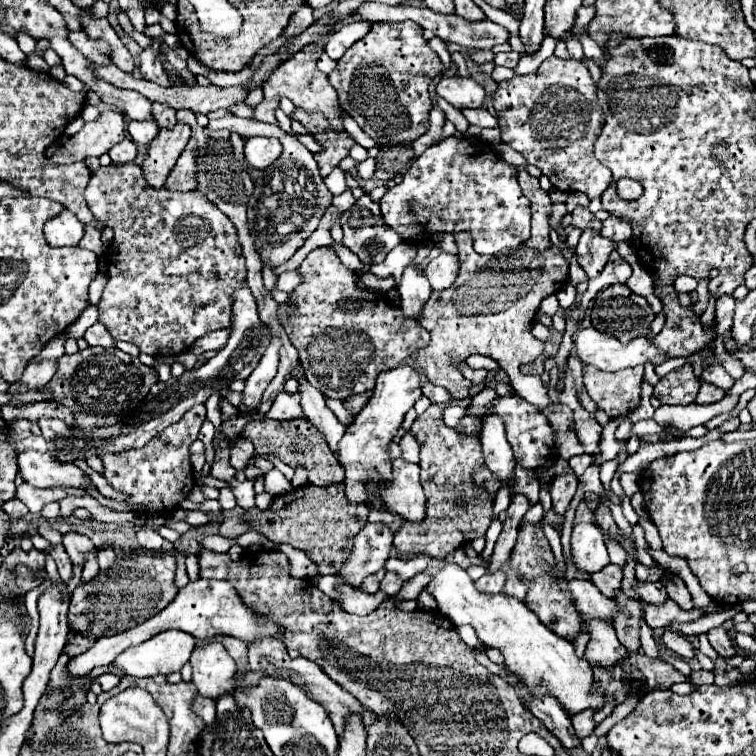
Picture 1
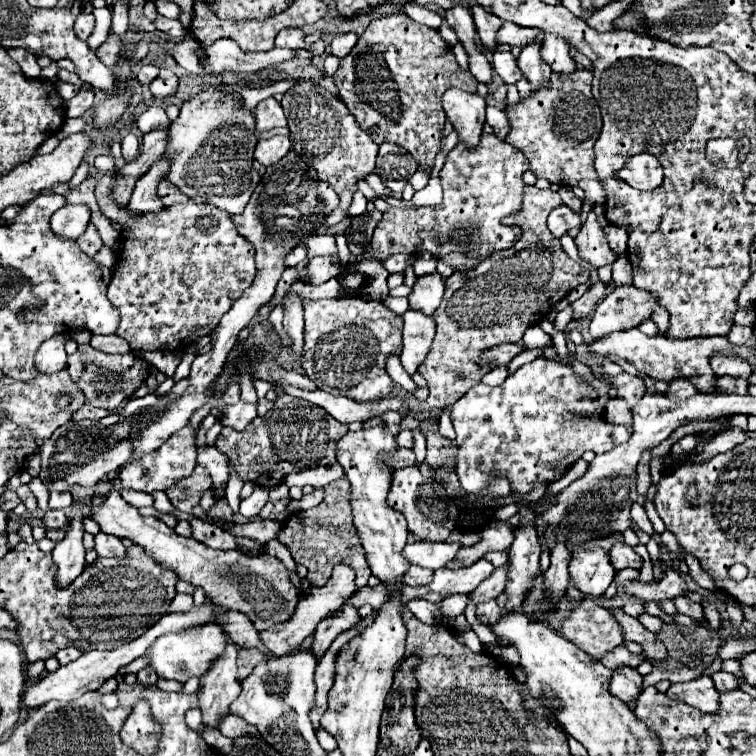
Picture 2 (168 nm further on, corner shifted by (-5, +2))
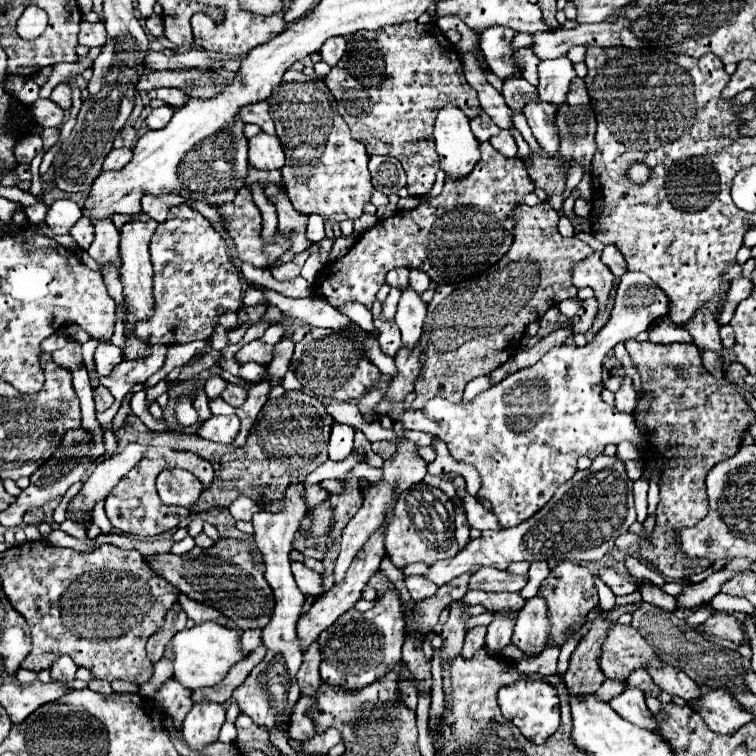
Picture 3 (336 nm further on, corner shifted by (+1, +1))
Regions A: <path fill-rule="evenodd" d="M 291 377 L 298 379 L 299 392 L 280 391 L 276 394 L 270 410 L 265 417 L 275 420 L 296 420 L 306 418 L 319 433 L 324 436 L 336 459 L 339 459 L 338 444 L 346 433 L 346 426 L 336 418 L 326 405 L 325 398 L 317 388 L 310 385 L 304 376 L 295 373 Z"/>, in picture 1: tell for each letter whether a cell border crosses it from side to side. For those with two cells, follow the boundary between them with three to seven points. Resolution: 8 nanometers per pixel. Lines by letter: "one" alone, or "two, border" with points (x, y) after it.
A: two, border (299, 390), (300, 405), (305, 417)

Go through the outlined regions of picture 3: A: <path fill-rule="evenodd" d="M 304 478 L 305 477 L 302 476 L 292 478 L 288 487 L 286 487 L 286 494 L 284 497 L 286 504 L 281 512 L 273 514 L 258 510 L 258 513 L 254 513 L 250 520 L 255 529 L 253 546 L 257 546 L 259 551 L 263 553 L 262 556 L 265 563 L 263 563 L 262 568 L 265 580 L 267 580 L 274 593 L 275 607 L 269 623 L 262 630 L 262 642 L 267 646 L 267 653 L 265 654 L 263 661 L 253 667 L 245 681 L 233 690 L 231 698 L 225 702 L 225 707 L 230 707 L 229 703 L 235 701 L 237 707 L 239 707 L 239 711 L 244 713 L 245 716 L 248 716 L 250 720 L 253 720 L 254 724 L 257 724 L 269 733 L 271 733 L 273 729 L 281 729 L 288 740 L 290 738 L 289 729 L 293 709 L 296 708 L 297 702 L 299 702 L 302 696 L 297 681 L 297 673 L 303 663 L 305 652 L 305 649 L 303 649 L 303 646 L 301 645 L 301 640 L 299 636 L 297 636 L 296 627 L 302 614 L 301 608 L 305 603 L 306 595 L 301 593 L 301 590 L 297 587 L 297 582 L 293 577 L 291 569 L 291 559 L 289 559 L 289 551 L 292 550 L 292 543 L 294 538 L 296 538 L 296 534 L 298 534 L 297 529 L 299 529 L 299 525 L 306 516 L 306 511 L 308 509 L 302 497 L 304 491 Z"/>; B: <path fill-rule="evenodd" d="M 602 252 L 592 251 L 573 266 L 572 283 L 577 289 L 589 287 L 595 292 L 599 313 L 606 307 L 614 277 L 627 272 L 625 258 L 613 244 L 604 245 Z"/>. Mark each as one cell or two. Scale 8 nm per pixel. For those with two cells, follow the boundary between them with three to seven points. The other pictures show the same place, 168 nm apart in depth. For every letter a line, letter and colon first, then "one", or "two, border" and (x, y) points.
A: one
B: two, border (601, 252), (600, 259), (614, 276)

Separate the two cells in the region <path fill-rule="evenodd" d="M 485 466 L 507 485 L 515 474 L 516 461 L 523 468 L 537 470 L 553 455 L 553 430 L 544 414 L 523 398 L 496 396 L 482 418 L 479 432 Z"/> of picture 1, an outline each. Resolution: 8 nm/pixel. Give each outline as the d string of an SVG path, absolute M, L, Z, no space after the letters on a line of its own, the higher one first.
M517 395L496 396L488 412L499 414L499 417L503 418L507 441L513 449L515 461L520 462L523 468L537 470L553 455L553 430L537 406L529 404Z
M487 412L482 418L479 432L483 449L485 466L501 480L501 485L507 485L515 474L515 456L506 437L503 418L499 414Z

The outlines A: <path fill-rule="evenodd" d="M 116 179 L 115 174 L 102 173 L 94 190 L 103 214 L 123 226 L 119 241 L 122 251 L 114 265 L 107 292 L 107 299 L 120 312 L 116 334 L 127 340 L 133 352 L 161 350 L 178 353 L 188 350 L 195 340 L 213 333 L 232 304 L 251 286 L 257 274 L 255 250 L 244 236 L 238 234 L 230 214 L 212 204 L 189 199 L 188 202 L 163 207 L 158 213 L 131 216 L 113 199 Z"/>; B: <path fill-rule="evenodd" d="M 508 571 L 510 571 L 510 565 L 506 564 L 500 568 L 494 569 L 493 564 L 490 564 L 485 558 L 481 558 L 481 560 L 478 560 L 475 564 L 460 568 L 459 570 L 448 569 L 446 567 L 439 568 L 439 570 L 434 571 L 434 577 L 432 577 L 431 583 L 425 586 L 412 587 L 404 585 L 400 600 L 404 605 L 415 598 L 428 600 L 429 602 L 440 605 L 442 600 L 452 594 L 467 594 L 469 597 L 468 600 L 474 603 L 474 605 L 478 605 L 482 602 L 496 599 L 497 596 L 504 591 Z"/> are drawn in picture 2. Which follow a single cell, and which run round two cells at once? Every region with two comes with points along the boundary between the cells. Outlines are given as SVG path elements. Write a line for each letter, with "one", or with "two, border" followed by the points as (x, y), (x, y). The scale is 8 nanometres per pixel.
A: one
B: two, border (494, 569), (481, 582), (468, 595)

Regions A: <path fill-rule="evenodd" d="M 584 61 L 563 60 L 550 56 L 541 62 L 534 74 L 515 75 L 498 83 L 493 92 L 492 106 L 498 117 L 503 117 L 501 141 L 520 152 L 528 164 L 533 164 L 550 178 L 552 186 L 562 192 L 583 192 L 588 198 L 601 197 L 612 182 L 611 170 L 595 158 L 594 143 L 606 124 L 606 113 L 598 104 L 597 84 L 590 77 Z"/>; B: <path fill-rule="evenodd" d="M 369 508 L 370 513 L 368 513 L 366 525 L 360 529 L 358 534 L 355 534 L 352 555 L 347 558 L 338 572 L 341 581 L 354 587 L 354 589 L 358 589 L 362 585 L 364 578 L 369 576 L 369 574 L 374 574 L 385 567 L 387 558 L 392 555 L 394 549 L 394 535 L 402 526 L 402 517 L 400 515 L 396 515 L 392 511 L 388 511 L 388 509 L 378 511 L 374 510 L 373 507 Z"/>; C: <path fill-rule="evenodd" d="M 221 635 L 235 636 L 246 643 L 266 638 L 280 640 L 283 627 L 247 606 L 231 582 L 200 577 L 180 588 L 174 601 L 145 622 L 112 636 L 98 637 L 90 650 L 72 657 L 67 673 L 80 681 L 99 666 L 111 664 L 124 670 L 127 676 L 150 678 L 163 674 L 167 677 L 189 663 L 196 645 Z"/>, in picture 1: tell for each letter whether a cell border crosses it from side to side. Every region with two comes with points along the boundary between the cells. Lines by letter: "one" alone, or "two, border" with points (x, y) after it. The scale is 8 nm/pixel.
A: one
B: two, border (367, 522), (383, 521), (394, 534)
C: two, border (200, 641), (186, 631), (165, 629), (144, 641), (127, 647), (110, 663)

